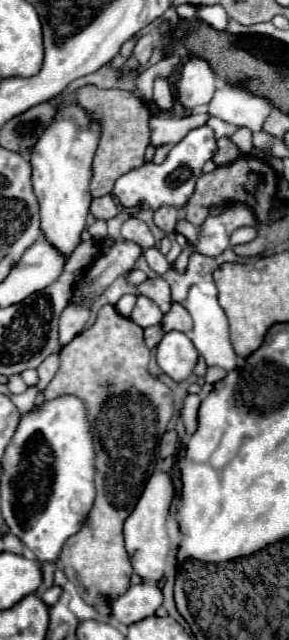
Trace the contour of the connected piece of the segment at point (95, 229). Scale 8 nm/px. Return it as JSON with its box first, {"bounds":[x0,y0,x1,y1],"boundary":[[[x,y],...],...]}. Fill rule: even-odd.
{"bounds":[87,219,107,241],"boundary":[[[95,219],[93,225],[87,227],[87,231],[89,231],[89,235],[91,235],[95,241],[103,241],[103,239],[107,237],[107,221]]]}

